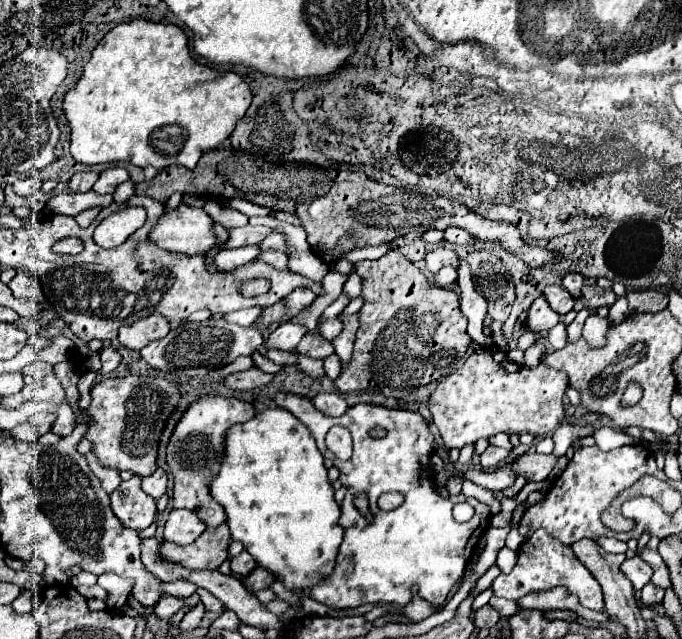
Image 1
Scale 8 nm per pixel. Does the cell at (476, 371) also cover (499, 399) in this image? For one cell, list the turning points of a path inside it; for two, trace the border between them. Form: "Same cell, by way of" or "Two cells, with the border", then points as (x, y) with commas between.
Same cell, by way of (486, 387)

